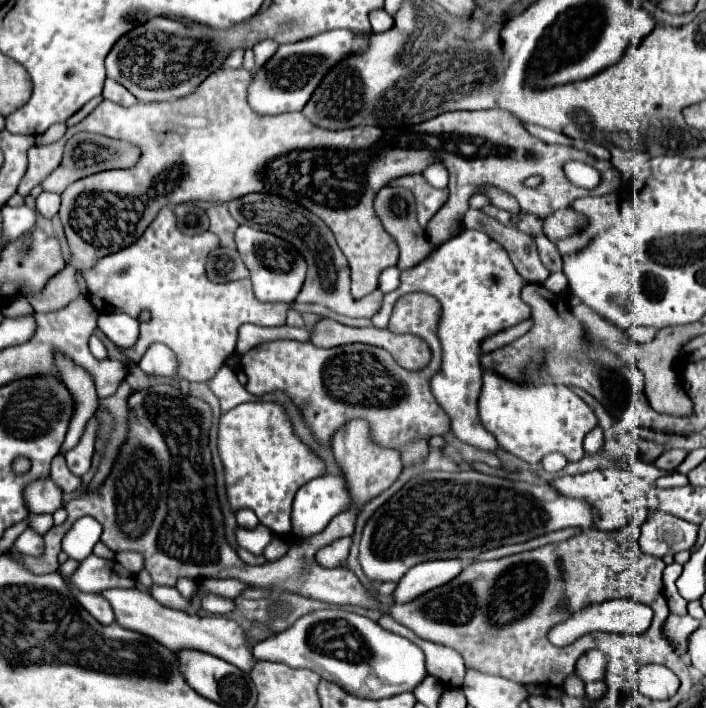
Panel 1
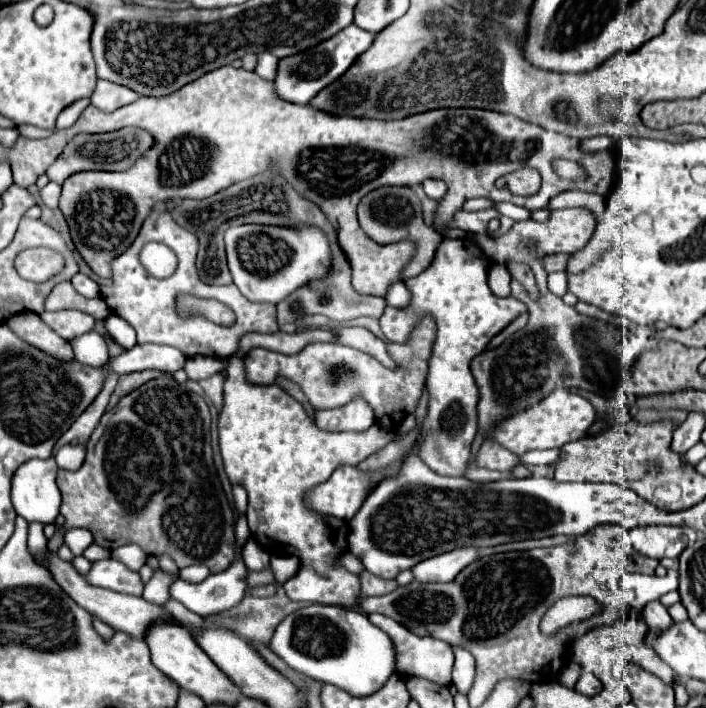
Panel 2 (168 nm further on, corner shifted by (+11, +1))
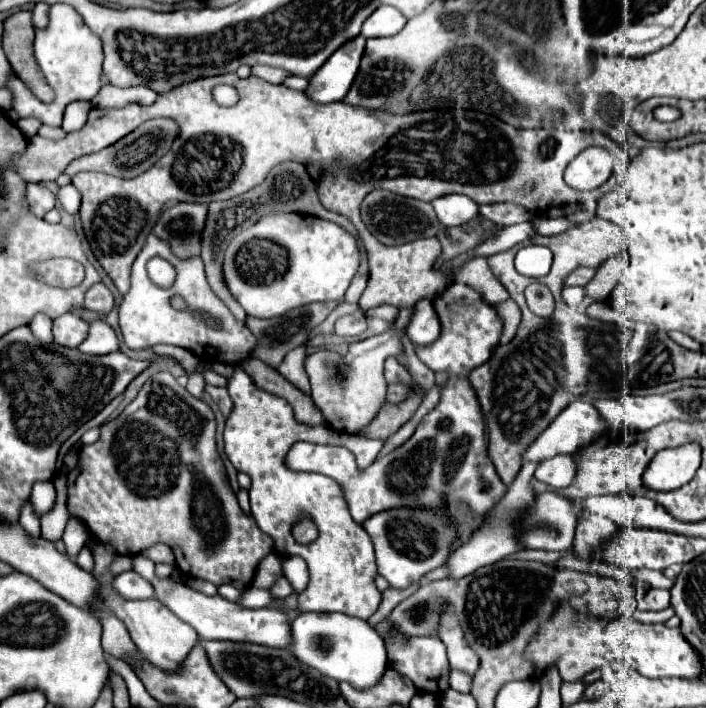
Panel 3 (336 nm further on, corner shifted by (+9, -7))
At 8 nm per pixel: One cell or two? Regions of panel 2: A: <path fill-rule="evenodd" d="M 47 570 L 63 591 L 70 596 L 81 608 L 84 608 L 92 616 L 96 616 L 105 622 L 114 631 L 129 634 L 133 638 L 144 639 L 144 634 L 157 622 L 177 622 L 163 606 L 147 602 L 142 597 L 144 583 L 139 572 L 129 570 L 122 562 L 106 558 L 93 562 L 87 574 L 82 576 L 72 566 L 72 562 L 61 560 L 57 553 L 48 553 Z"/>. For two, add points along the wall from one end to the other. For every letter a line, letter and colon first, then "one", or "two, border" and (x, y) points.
A: two, border (84, 576), (93, 585), (141, 597)

